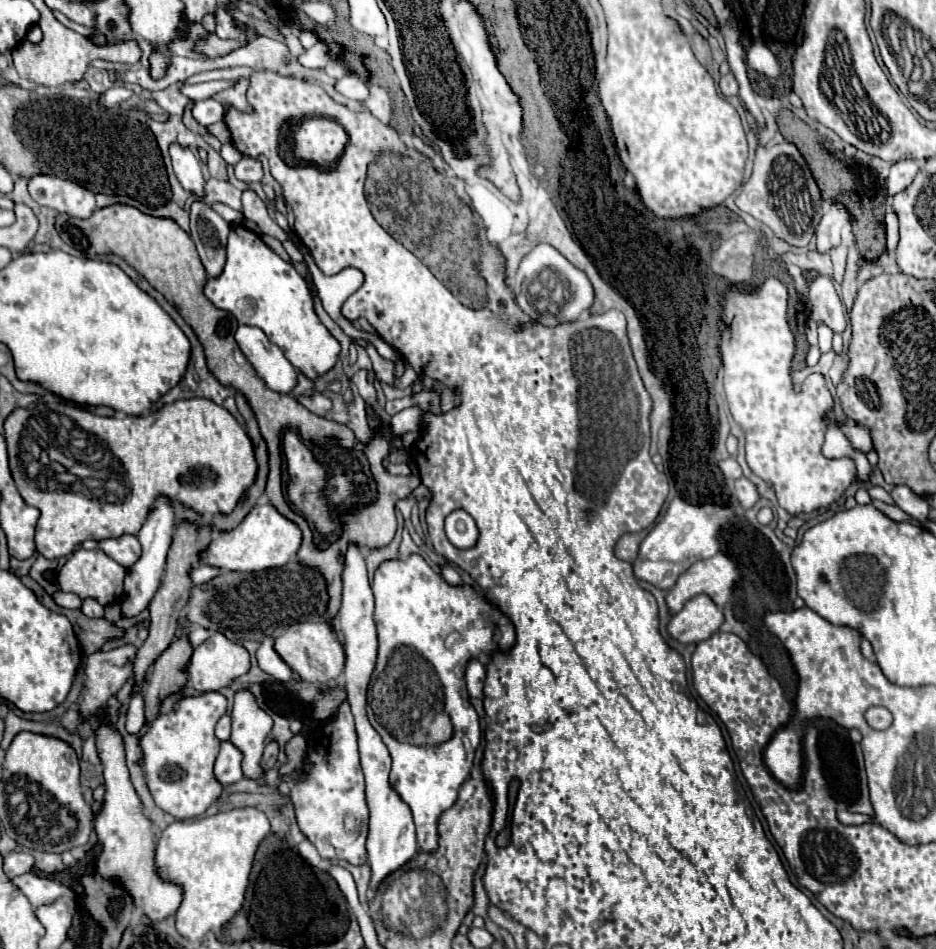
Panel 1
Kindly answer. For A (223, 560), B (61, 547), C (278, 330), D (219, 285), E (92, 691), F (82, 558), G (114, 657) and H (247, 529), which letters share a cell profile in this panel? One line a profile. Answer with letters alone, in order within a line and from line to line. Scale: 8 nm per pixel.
A H
B
C D
E G
F

